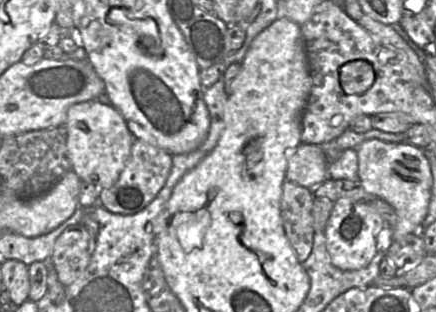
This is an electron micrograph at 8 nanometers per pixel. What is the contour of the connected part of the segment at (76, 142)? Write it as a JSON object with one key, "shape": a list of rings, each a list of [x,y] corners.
{"shape":[[[89,100],[69,107],[64,126],[72,170],[81,180],[99,189],[113,186],[125,167],[135,140],[122,114],[113,105]]]}

